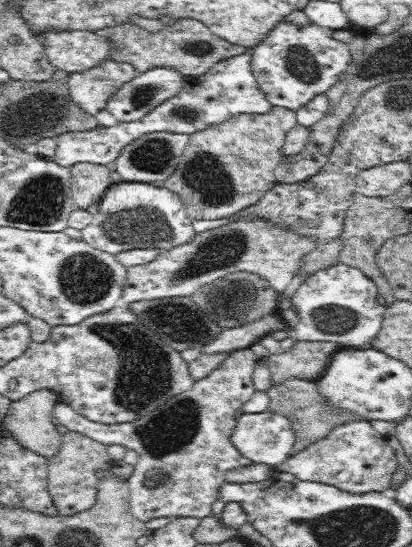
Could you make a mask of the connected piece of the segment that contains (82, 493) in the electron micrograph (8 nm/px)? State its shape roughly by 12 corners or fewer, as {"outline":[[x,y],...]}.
{"outline":[[64,433],[48,459],[47,489],[60,515],[92,509],[105,444]]}

